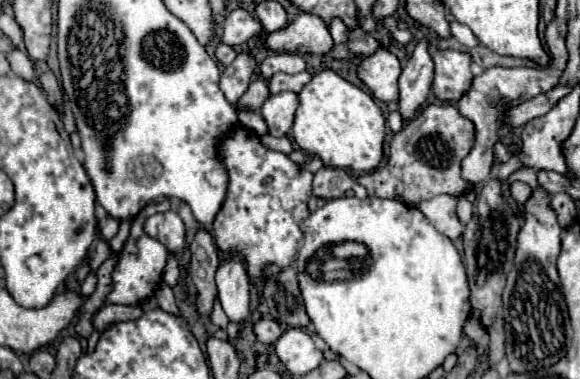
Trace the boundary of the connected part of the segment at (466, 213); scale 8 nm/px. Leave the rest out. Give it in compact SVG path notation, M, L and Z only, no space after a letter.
M462 196L460 198L460 202L458 202L458 208L456 208L456 214L458 214L458 218L460 218L460 222L470 222L470 218L472 218L472 204Z

